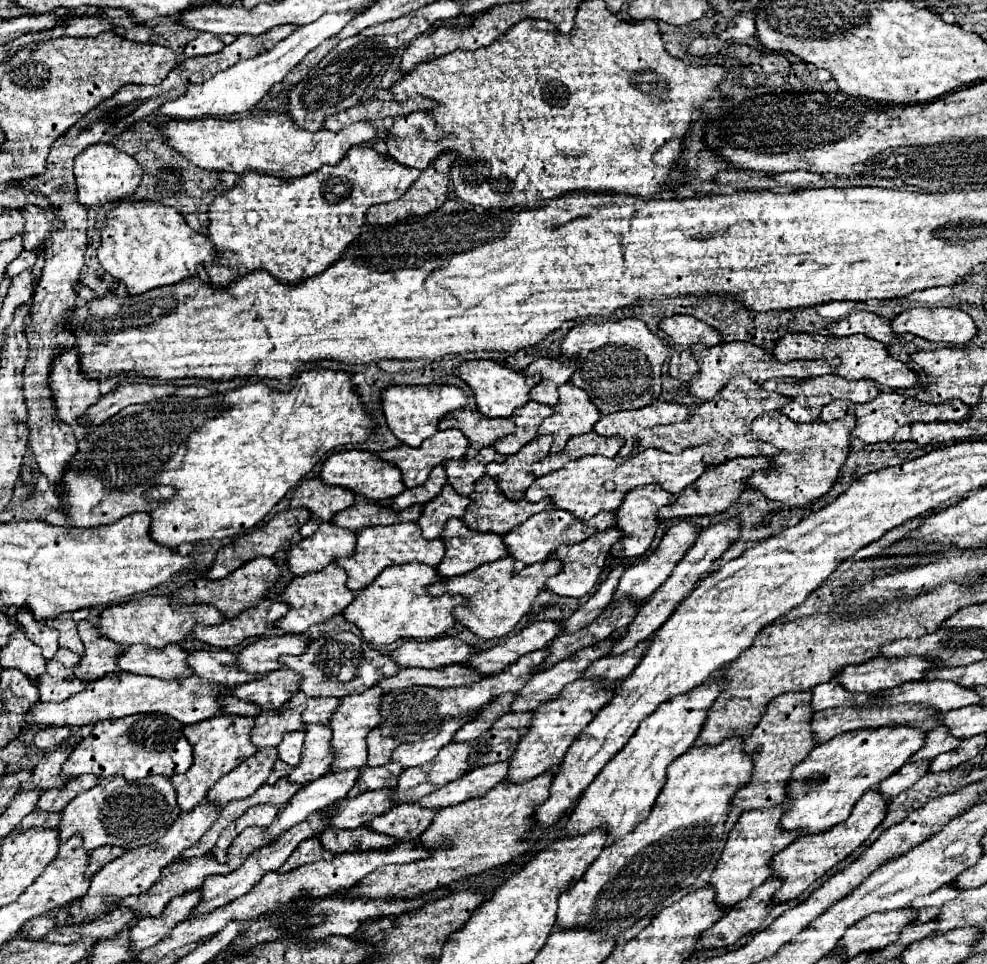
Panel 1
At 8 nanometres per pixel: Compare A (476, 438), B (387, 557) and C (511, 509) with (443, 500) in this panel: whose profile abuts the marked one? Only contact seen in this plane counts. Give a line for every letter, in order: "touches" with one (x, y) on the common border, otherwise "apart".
A: apart
B: touches (423, 535)
C: touches (467, 506)

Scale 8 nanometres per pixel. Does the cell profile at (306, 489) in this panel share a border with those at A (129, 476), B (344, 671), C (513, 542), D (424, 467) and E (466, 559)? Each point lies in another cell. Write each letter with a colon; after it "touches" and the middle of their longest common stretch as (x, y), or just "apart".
A: touches (296, 484)
B: apart
C: apart
D: apart
E: apart

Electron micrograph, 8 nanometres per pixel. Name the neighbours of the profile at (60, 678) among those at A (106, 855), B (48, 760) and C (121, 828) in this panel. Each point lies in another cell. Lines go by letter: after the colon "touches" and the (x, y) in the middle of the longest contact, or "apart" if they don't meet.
A: apart
B: apart
C: apart

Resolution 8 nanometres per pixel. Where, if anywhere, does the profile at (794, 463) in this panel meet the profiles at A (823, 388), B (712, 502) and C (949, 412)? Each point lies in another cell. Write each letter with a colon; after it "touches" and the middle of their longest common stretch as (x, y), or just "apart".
A: touches (794, 420)
B: touches (758, 471)
C: touches (828, 421)

